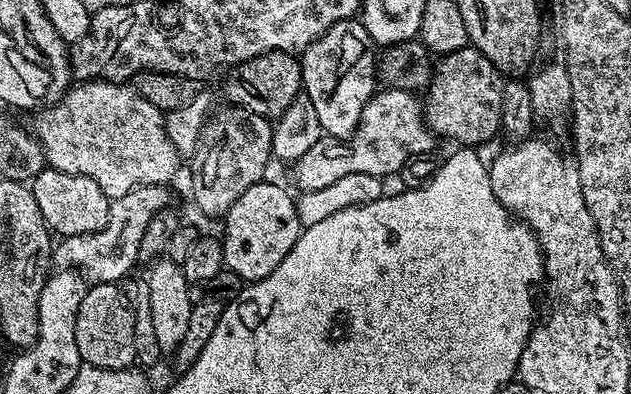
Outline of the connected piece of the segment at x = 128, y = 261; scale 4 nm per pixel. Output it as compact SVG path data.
M142 184L139 188L130 190L130 194L115 197L110 203L106 226L90 234L63 237L52 253L53 265L60 270L75 270L98 284L123 281L129 275L127 272L132 267L137 267L136 255L142 234L146 234L146 226L150 226L150 218L154 218L158 210L169 207L168 190L158 184Z

